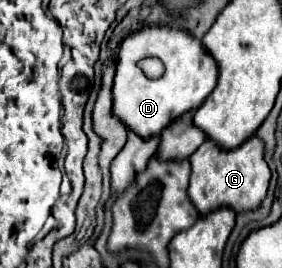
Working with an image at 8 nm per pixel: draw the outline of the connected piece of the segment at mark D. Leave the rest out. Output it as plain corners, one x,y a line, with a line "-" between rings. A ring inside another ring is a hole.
148,25
128,35
118,51
118,67
114,77
114,115
122,119
132,131
142,137
160,133
172,119
186,111
198,109
204,99
214,91
218,79
218,65
214,57
204,49
202,41
192,37
186,29
174,29
168,25
-
144,57
160,57
164,63
164,75
160,79
148,79
138,61

